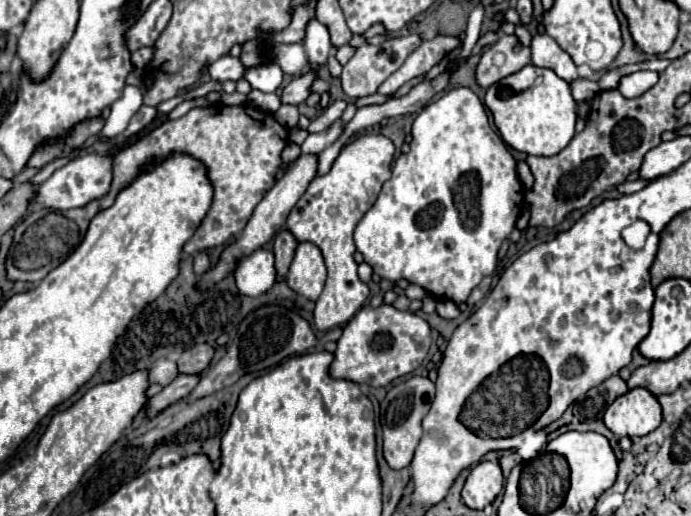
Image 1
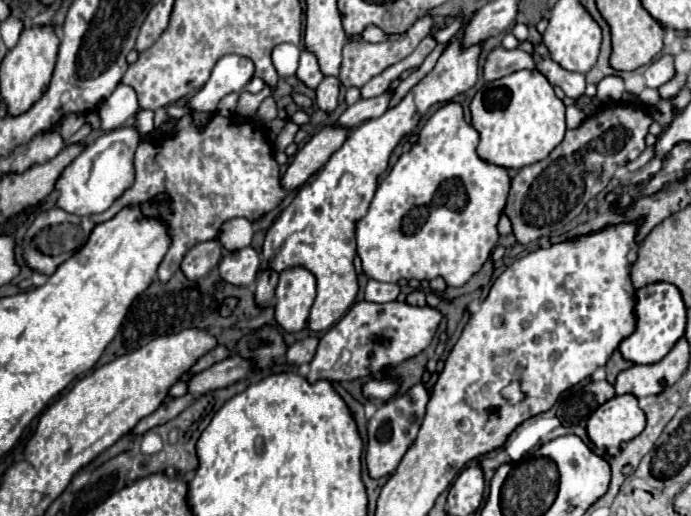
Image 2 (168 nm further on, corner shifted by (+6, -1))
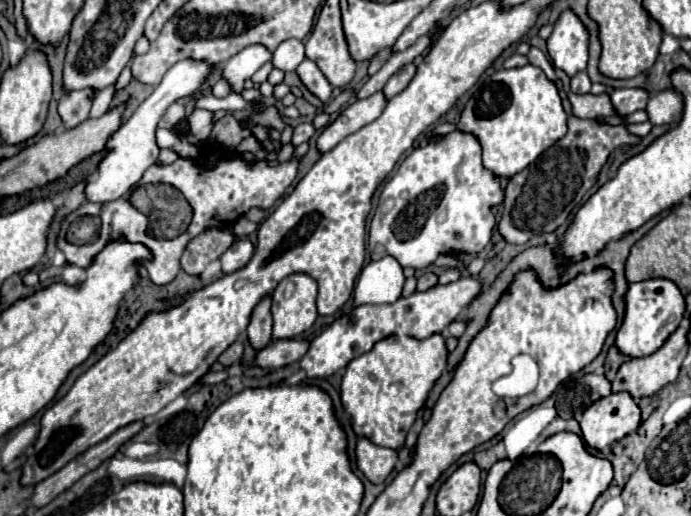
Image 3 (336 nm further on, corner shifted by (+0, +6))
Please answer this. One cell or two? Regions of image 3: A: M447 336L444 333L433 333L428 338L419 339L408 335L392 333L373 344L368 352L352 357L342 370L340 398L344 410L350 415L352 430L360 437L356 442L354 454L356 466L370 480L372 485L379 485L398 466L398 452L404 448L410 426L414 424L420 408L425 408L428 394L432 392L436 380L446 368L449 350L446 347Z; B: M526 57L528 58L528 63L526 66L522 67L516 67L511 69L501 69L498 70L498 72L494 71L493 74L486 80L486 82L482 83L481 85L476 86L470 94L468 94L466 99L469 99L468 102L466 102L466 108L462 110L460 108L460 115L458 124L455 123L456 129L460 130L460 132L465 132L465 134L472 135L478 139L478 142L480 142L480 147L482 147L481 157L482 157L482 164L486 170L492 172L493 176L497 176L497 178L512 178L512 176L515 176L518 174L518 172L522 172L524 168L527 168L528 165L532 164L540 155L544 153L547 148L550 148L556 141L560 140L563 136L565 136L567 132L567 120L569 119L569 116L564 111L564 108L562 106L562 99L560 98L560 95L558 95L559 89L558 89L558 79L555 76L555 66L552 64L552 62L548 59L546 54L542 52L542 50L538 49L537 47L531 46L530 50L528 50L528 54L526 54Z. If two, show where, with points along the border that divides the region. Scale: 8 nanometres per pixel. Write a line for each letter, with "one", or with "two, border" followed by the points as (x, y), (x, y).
A: two, border (361, 438), (366, 438), (376, 446), (390, 447), (397, 453)
B: two, border (529, 64), (536, 65), (551, 81), (557, 84)

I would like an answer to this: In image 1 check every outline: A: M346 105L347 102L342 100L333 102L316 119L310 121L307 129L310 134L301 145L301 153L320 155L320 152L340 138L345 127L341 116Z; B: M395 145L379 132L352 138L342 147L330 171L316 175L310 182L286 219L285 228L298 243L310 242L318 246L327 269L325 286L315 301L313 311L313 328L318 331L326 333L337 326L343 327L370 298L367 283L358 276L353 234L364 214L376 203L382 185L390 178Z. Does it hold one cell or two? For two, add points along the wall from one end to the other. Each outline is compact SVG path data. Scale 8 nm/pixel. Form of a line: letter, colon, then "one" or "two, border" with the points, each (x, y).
A: two, border (340, 119), (336, 119), (321, 131), (310, 134)
B: one

